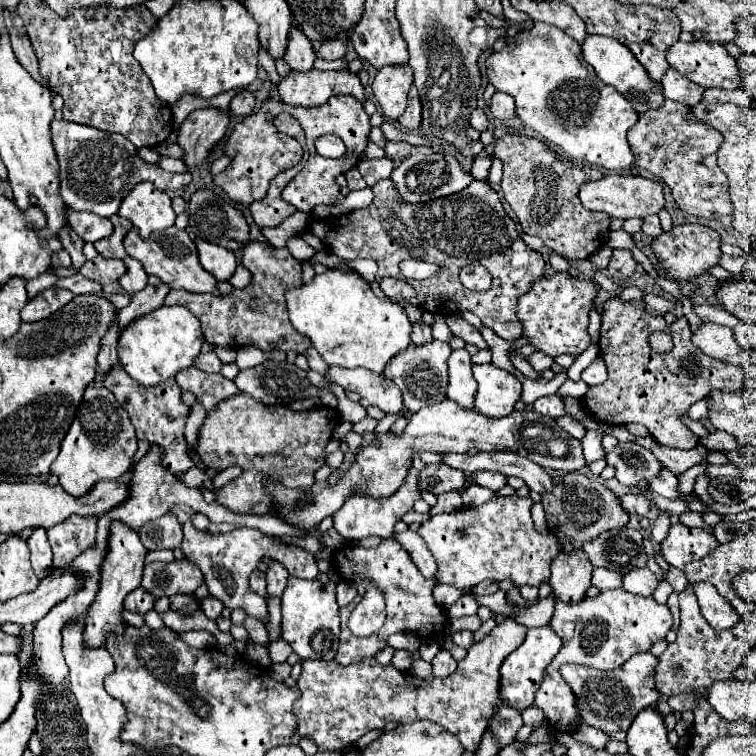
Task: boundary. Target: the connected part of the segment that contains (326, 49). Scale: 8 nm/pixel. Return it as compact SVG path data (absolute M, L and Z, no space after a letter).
M341 34L339 38L325 42L325 44L317 50L317 56L319 56L319 58L325 58L325 60L337 60L337 58L343 58L345 52L347 52L345 42L347 42L347 34Z

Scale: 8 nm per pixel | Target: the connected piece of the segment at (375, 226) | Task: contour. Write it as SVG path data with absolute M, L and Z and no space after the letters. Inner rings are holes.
M389 178L373 184L373 194L371 206L353 210L351 216L343 214L339 218L313 220L311 232L329 252L345 260L373 258L379 266L377 282L385 276L401 278L399 264L409 258L439 264L441 268L435 276L427 280L407 280L417 290L417 300L423 310L443 316L469 310L503 340L515 342L521 338L523 330L515 316L517 298L543 276L545 260L521 240L515 222L505 214L497 192L487 182L475 180L463 192L423 204L401 200ZM473 262L485 266L493 276L493 286L485 292L467 290L459 282L459 270Z

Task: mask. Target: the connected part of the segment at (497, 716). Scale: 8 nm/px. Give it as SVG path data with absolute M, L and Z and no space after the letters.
M501 704L497 708L497 712L493 714L489 726L491 726L491 732L497 736L497 742L501 746L507 746L507 744L511 744L515 740L519 728L523 726L521 712L507 706L507 704Z

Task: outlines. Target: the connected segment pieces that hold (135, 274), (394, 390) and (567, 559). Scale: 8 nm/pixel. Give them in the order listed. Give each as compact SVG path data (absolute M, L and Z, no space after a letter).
M127 256L123 262L125 262L127 272L119 278L119 284L127 290L127 294L135 294L135 292L143 290L147 286L147 272L131 256Z
M329 366L325 378L331 384L339 384L345 390L357 392L361 398L367 398L369 404L379 406L385 414L401 414L403 410L401 390L383 374L369 372L367 368L347 370L341 366Z
M583 550L559 552L551 562L551 588L561 602L579 602L591 586L593 566Z

